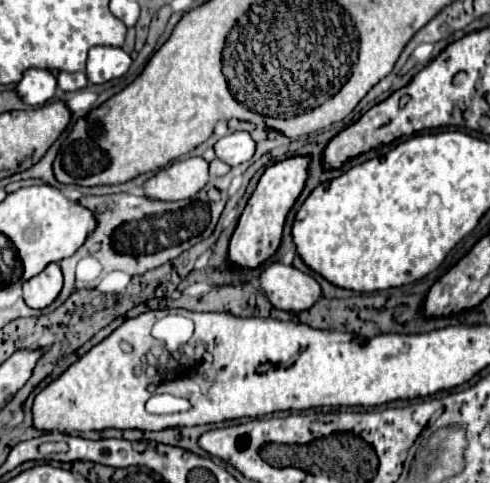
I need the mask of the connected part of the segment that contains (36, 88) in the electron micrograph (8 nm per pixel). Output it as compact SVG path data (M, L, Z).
M29 69L29 73L25 73L25 77L17 85L17 93L21 95L21 99L33 107L51 101L55 91L57 91L57 79L47 69Z

